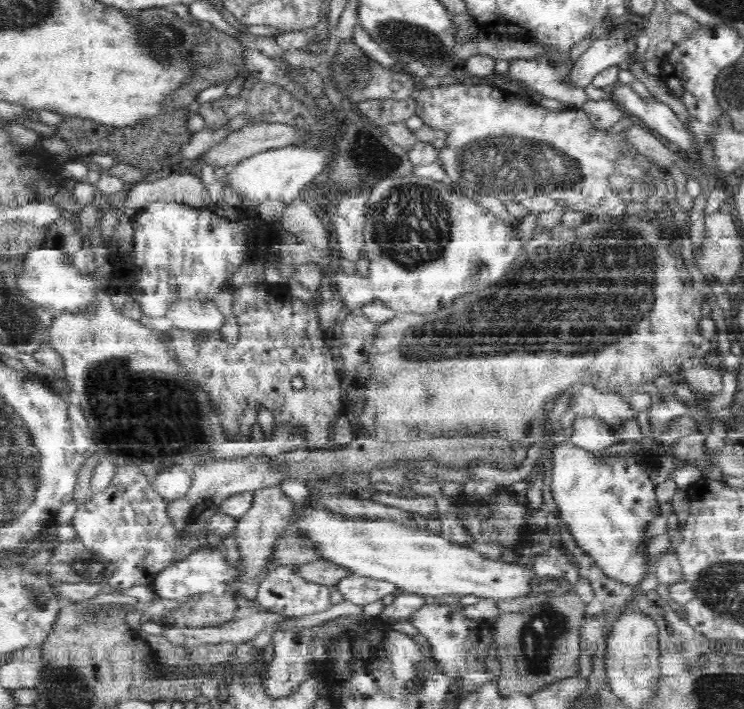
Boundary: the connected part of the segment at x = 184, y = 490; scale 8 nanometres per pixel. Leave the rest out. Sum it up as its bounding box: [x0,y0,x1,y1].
[155,464,194,499]

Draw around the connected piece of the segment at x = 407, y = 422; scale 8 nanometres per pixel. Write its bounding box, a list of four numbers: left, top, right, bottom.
[357,213,714,442]

